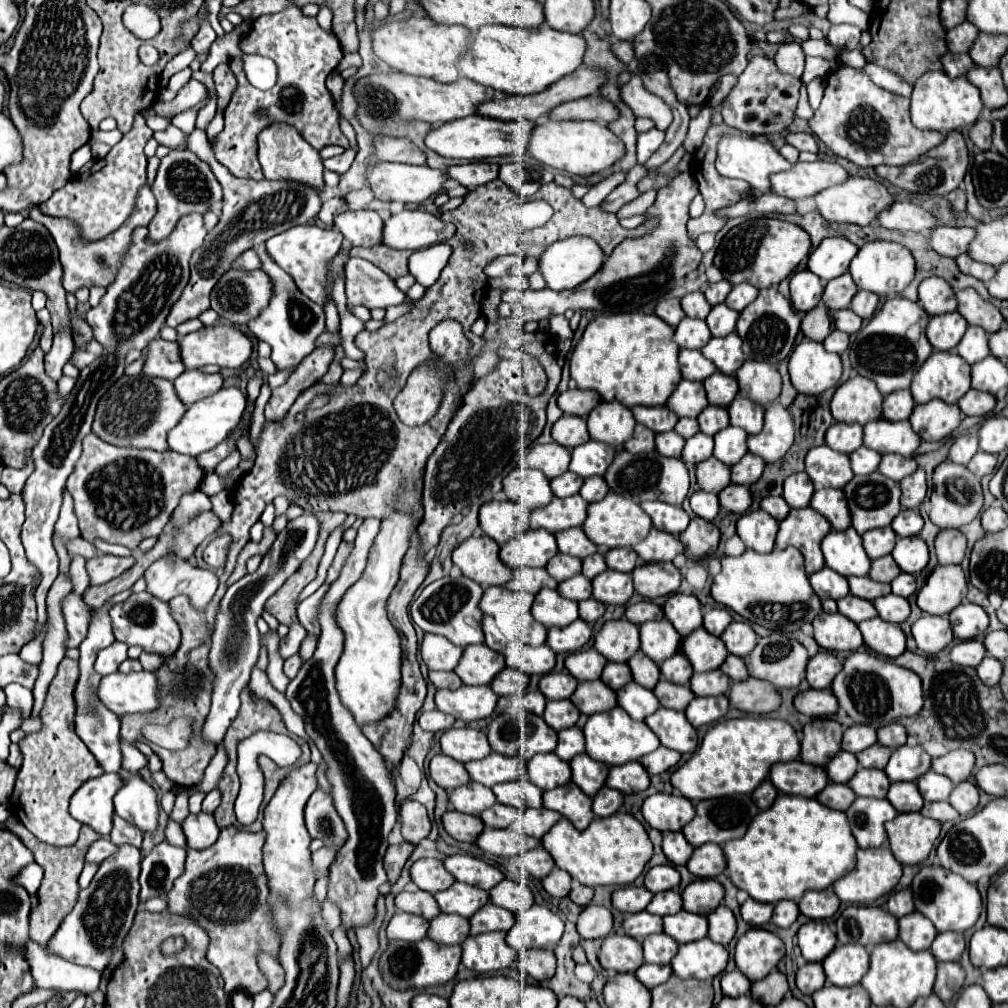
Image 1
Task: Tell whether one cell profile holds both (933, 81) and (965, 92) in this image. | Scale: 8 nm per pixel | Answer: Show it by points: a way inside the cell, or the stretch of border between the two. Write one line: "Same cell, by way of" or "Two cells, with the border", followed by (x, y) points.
Same cell, by way of (943, 92)

